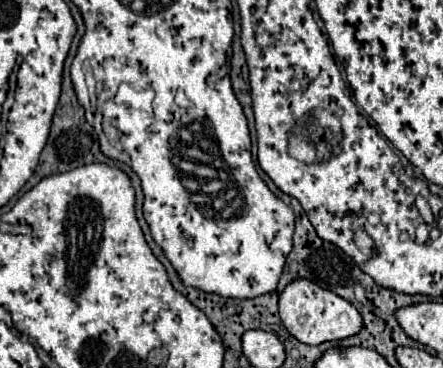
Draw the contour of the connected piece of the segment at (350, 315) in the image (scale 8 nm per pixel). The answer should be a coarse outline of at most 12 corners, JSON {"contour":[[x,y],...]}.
{"contour":[[309,280],[279,294],[279,316],[303,344],[363,330],[361,314]]}

